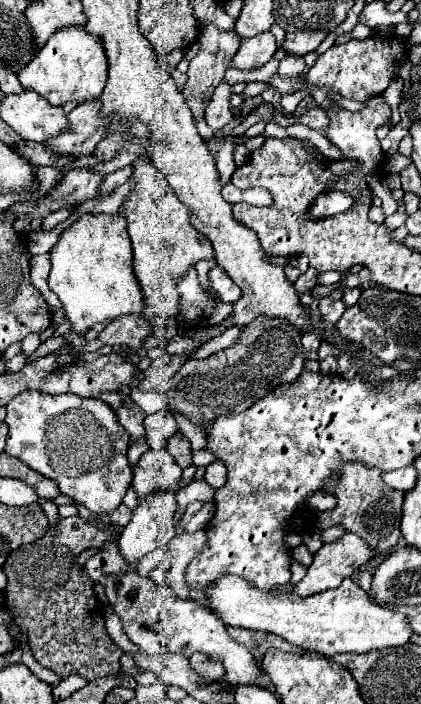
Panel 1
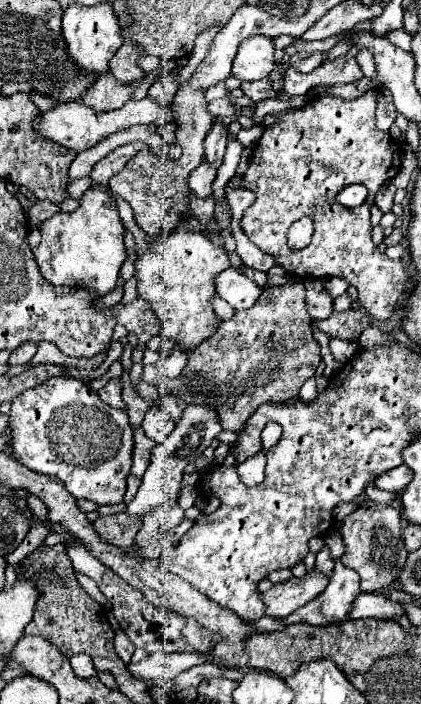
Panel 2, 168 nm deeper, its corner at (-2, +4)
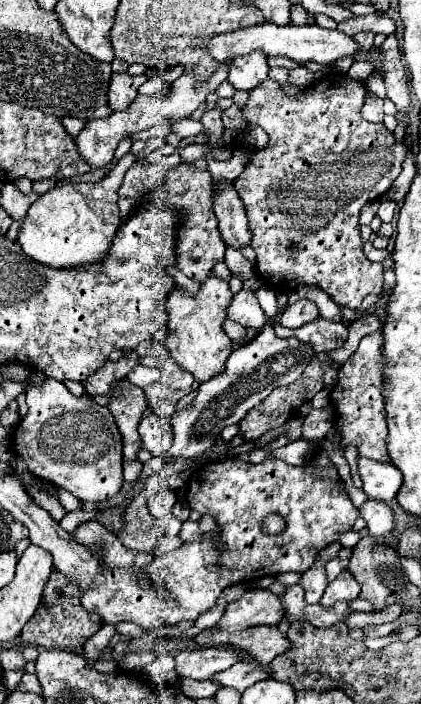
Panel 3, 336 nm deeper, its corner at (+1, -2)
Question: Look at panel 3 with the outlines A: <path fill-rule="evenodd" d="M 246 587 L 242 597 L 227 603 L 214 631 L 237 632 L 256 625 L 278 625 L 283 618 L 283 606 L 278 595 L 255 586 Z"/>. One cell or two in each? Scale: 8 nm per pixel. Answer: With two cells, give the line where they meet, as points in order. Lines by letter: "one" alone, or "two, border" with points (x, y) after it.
A: one

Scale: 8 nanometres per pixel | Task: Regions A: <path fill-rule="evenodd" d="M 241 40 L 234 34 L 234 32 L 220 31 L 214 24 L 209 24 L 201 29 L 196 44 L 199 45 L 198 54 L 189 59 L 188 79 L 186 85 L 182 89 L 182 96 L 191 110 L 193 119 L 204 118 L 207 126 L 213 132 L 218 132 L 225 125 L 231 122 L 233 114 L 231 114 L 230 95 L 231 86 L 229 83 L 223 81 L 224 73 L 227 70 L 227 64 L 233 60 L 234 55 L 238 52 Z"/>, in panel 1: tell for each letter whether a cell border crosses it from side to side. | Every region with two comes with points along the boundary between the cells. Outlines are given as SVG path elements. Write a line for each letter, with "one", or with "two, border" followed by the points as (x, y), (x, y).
A: two, border (223, 81), (212, 91), (203, 117)

